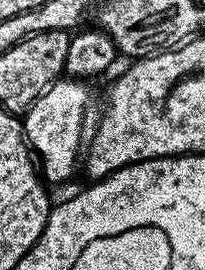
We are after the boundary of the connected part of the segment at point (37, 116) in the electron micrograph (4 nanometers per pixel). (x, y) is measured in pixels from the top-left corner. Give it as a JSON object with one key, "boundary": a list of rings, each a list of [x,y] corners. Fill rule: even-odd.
{"boundary":[[[79,80],[55,82],[22,115],[21,121],[27,145],[37,155],[41,163],[42,177],[48,183],[69,181],[75,174],[75,165],[78,162],[80,165],[81,147],[85,142],[83,117],[87,114],[87,101],[91,98],[90,92],[83,86],[86,85]]]}

